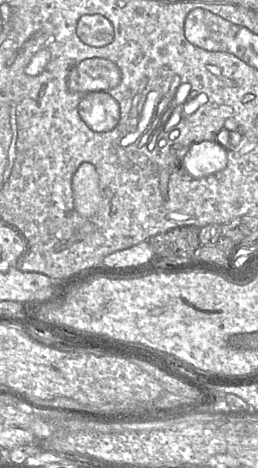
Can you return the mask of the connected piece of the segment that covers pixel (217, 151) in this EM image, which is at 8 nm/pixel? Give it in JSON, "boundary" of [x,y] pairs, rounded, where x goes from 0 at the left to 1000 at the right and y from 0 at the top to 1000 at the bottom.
{"boundary":[[[818,301],[744,310],[709,338],[713,361],[752,380],[787,380],[857,365],[876,350],[876,321]]]}

